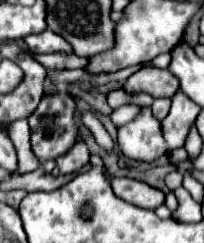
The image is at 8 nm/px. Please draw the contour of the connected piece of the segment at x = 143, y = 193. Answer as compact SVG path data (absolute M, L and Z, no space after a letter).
M113 178L111 188L115 196L119 196L121 200L131 202L133 206L139 206L139 208L147 208L147 210L159 208L165 200L165 194L161 190L131 178Z

